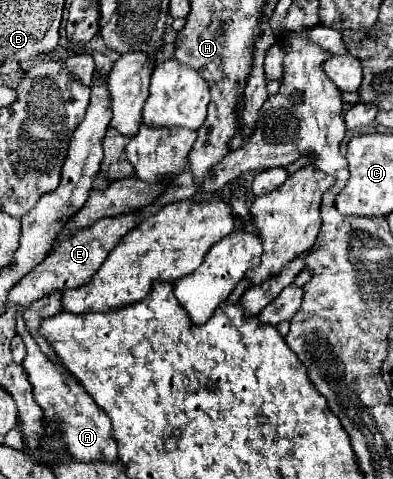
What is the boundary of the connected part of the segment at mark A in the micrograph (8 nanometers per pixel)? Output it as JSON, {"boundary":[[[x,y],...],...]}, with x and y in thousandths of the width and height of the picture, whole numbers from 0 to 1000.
{"boundary":[[[43,653],[43,699],[59,708],[64,729],[69,729],[59,770],[64,770],[64,783],[69,783],[74,800],[84,804],[89,837],[109,854],[115,879],[155,908],[155,916],[165,921],[181,950],[191,958],[211,962],[211,967],[216,962],[242,962],[242,958],[257,958],[257,962],[298,958],[298,929],[293,929],[293,921],[282,912],[282,879],[277,879],[277,871],[257,854],[247,854],[247,846],[226,829],[226,820],[206,808],[206,800],[160,762],[145,762],[140,754],[130,754],[99,729],[89,708],[64,687],[53,653]]]}

